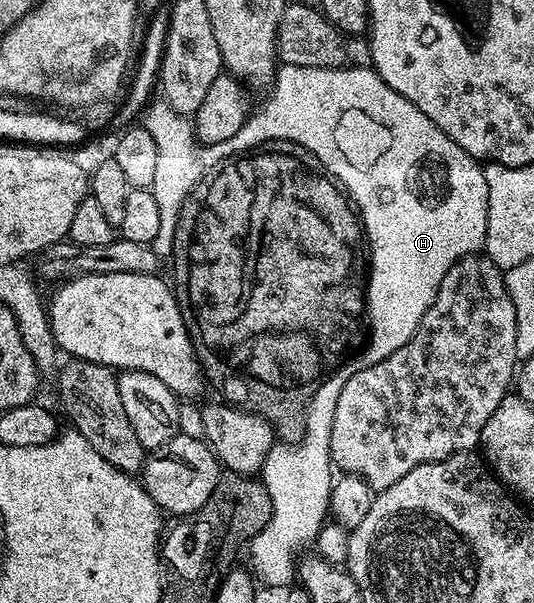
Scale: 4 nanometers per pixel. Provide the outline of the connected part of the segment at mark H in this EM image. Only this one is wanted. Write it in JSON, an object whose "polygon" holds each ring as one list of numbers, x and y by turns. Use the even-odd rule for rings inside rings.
{"polygon":[[280,64,269,92,271,94,268,95,267,102,264,103,263,107,257,113,252,112,248,116,247,122,243,124,241,131,237,131,237,135,233,135,233,139,225,139,212,145,200,143,195,138,194,124,188,118,174,113,168,107,166,101,162,99,148,104,145,110,145,118,147,117,145,128,149,131,149,135,153,135,153,143,157,147,157,175,153,175,153,183,151,184,150,190,151,194,157,199,158,209,161,210,161,227,157,231,157,239,151,241,150,247,161,259,170,258,175,252,175,228,179,222,179,211,183,208,183,202,194,191,200,179,206,177,208,172,214,170,220,163,226,162,236,155,243,155,248,151,254,151,267,141,292,141,309,150,319,160,319,164,323,166,324,170,350,195,358,214,361,216,361,224,365,230,365,237,369,244,369,280,367,282,365,311,369,320,369,329,371,325,371,343,365,346,359,354,356,352,350,359,344,360,334,373,327,374,322,381,316,384,313,399,307,405,305,435,296,445,276,443,269,451,269,455,265,459,261,470,261,480,269,491,269,499,271,500,271,518,269,519,269,523,265,523,265,527,259,534,252,537,249,542,251,561,255,564,256,570,254,569,254,572,257,574,257,577,257,572,259,572,259,577,265,584,283,585,282,587,287,587,297,577,297,558,295,559,295,556,307,544,310,546,316,540,318,533,329,517,331,486,333,484,333,476,331,477,331,473,333,474,333,466,331,464,331,436,333,435,333,414,337,412,337,399,341,396,341,391,345,388,347,380,353,375,357,375,357,371,365,371,365,367,373,367,373,363,381,363,381,359,389,359,389,355,393,355,393,351,405,347,405,343,409,343,409,339,413,339,413,335,417,331,417,327,421,323,425,311,429,311,429,307,435,304,435,296,437,295,441,281,448,274,453,263,460,261,463,257,474,256,484,248,487,242,488,231,488,183,485,182,485,175,483,174,480,162,468,155,461,147,457,147,457,143,453,143,453,139,449,139,449,135,445,135,445,131,441,131,441,127,437,127,437,123,433,123,433,119,429,119,429,115,425,115,425,111,413,107,413,103,409,103,409,99,405,99,405,95,397,95,397,91,393,91,393,87,389,87,389,83,385,83,385,79,381,79,381,75,377,75,374,68,344,67,341,69,322,69,321,67,297,67,296,65]]}

